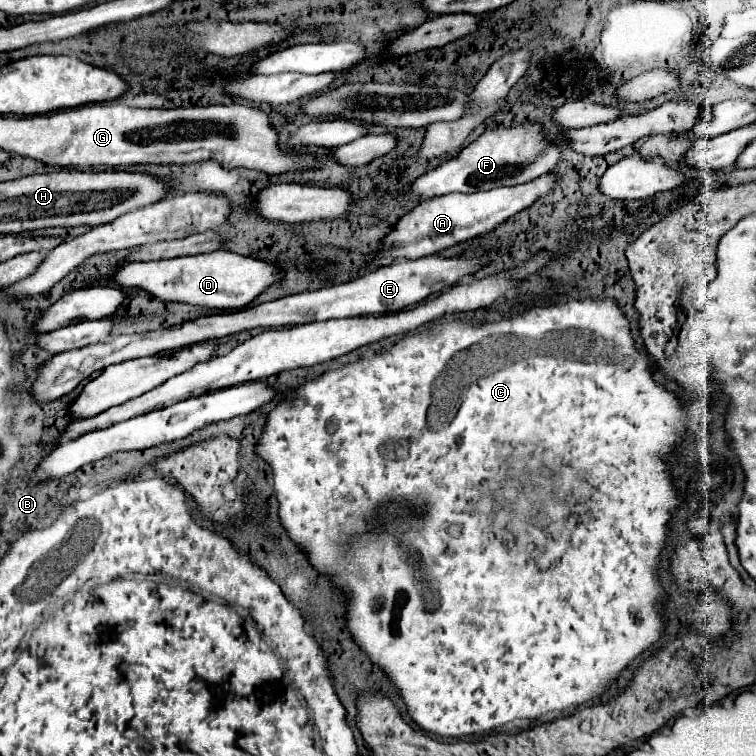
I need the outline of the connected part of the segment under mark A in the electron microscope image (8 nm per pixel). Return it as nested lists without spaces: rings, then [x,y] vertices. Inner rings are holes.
[[[549,172],[545,176],[539,176],[537,180],[531,180],[527,184],[519,184],[519,186],[493,188],[493,190],[475,192],[475,194],[445,194],[441,198],[425,200],[397,222],[393,232],[385,238],[385,246],[377,254],[375,264],[389,266],[399,258],[407,258],[407,260],[425,258],[425,256],[431,256],[457,242],[485,234],[489,230],[493,230],[497,224],[511,218],[513,214],[529,208],[529,204],[533,204],[533,200],[539,200],[541,196],[545,196],[545,192],[549,192],[549,188],[553,188],[553,180],[557,180],[557,174]]]

